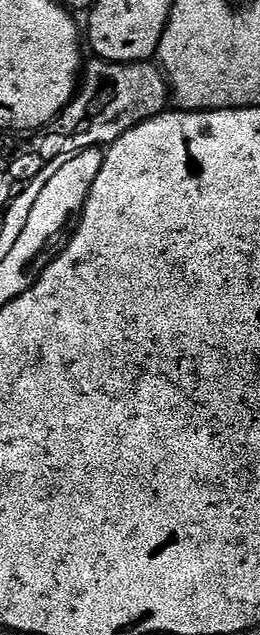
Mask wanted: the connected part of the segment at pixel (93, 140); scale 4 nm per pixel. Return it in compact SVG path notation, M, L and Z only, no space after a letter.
M93 58L90 61L90 64L88 61L84 65L83 75L80 77L73 100L55 121L58 134L69 139L70 149L79 150L114 144L120 136L127 134L127 130L160 116L170 107L169 81L156 63L114 64L100 58Z

